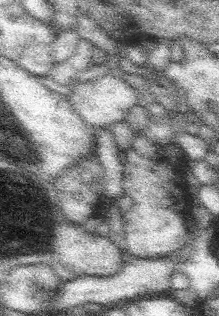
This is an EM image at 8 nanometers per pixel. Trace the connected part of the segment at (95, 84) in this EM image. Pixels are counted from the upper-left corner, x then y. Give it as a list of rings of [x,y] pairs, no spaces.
[[[99,75],[99,79],[85,77],[85,81],[79,83],[79,85],[75,85],[67,97],[69,97],[69,103],[71,103],[73,111],[91,129],[93,137],[99,135],[101,129],[105,129],[105,127],[111,129],[115,123],[123,121],[127,117],[129,109],[133,105],[137,105],[137,93],[135,93],[133,85],[129,85],[129,81],[125,81],[125,79],[115,79],[111,75],[105,75],[105,77]]]

